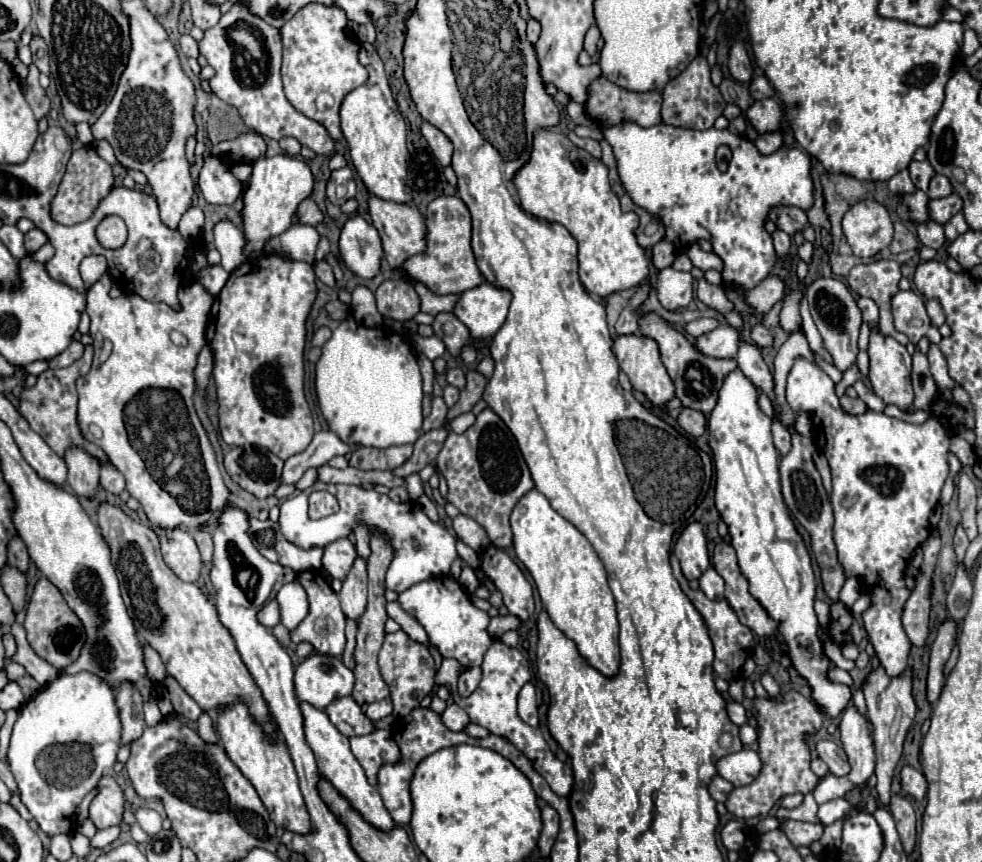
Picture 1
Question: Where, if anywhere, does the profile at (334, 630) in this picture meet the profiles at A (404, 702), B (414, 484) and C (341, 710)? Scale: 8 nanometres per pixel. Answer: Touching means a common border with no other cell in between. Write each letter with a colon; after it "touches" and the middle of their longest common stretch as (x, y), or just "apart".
A: apart
B: apart
C: apart

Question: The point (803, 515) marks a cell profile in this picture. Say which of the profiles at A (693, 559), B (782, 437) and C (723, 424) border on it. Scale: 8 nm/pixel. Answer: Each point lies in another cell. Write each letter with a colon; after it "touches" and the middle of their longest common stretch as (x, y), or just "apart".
A: apart
B: touches (791, 443)
C: touches (781, 492)

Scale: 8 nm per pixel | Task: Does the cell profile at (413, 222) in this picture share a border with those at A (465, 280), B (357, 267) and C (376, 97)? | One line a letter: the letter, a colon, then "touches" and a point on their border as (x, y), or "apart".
A: touches (421, 250)
B: touches (379, 237)
C: touches (389, 199)

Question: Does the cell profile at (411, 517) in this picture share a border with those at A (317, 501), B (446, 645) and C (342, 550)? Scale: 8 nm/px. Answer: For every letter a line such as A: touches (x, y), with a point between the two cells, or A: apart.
A: touches (329, 514)
B: touches (423, 581)
C: touches (333, 541)

